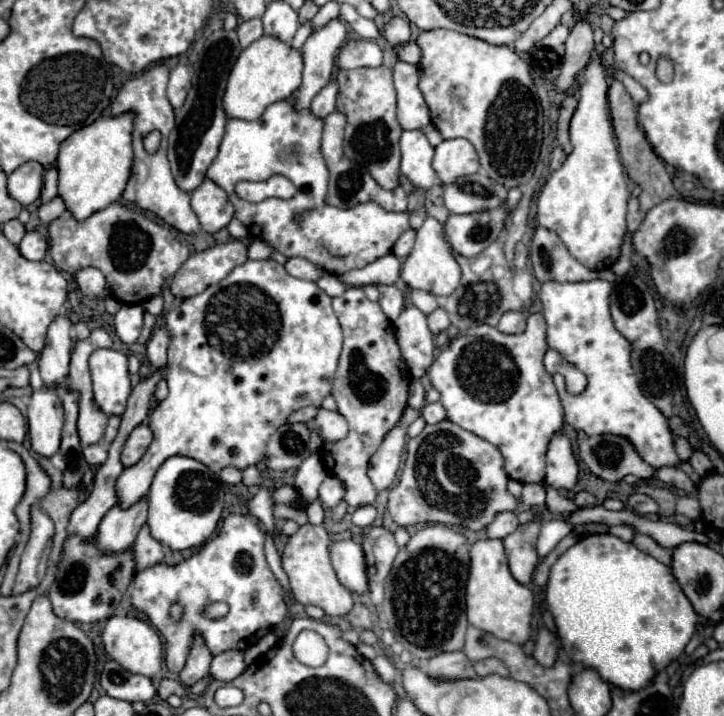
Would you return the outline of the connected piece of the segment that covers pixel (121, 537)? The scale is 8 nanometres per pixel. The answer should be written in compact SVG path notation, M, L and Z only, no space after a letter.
M143 497L137 505L129 509L121 509L115 505L107 511L107 515L101 519L97 529L97 549L103 555L119 555L125 553L139 529L145 525L147 519L147 497Z

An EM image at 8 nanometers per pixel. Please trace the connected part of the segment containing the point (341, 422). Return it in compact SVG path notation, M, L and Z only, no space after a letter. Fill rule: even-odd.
M319 409L317 417L313 421L313 429L315 429L315 433L319 433L323 443L341 441L349 433L345 417L341 417L337 411L325 411L325 409Z

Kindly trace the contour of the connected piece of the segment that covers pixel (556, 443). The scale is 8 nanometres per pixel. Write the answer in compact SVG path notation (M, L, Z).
M559 433L549 443L547 451L547 475L545 483L557 491L571 491L579 477L579 465L573 457L571 443L565 433Z

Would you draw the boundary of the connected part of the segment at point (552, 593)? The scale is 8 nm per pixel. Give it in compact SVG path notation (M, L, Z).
M609 533L579 539L555 561L547 583L547 607L555 619L557 635L567 657L597 671L605 683L623 691L645 689L659 671L677 661L685 653L685 645L697 625L697 613L671 569Z

